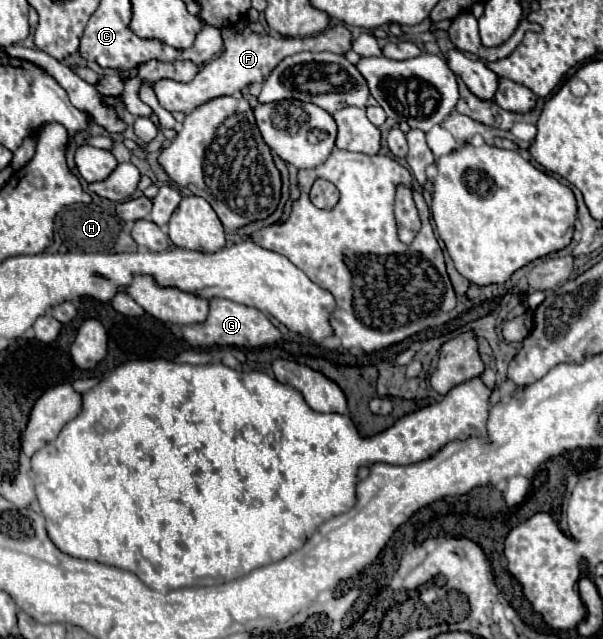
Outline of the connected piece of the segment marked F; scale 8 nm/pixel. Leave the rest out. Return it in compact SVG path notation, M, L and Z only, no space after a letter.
M344 24L332 26L318 36L306 36L306 38L276 38L270 34L244 36L244 34L232 34L230 30L222 30L222 36L224 36L224 52L220 56L216 56L214 60L210 60L208 64L204 64L200 68L198 76L190 84L178 84L174 80L160 80L158 84L154 84L154 92L156 92L156 98L162 108L166 108L168 112L182 110L182 112L190 114L192 110L206 104L208 100L214 100L220 96L238 96L242 92L242 88L254 84L254 82L264 82L268 78L268 74L286 56L296 54L296 52L328 50L334 54L346 54L348 50L352 50L352 32Z

